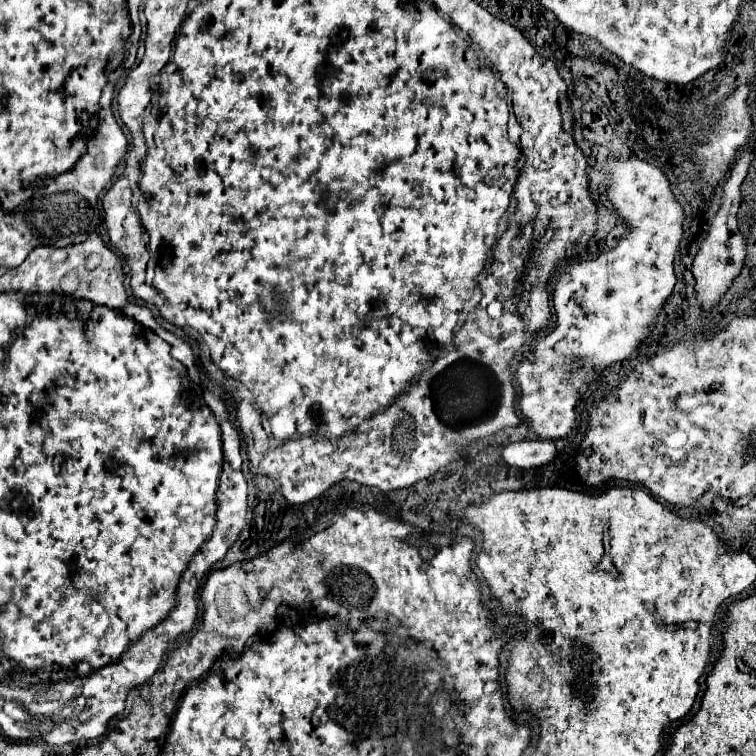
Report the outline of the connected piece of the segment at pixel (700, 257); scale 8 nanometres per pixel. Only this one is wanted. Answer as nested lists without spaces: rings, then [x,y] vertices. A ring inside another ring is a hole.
[[[746,153],[742,155],[736,165],[732,167],[730,171],[730,177],[724,185],[724,197],[722,197],[722,207],[720,211],[716,213],[716,217],[712,219],[710,223],[710,231],[708,231],[708,237],[704,239],[696,259],[694,259],[694,265],[692,265],[692,273],[694,273],[694,279],[696,279],[696,299],[700,301],[702,309],[704,311],[710,311],[714,309],[720,299],[724,297],[724,293],[728,291],[728,287],[732,285],[734,277],[738,277],[742,265],[744,265],[744,259],[746,259],[746,245],[744,245],[744,237],[742,233],[738,231],[738,223],[736,223],[736,213],[738,213],[738,207],[742,203],[742,193],[740,193],[740,187],[748,175],[748,167],[752,163],[754,155],[752,153]]]

